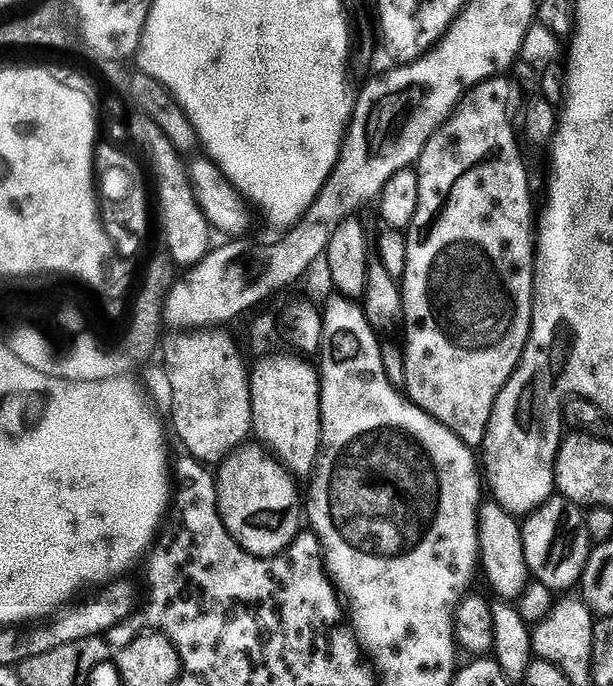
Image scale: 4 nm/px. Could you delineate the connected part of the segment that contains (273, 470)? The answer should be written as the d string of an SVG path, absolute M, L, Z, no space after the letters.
M248 442L224 459L215 473L218 510L226 530L252 556L280 558L291 549L302 531L302 488L267 448Z

